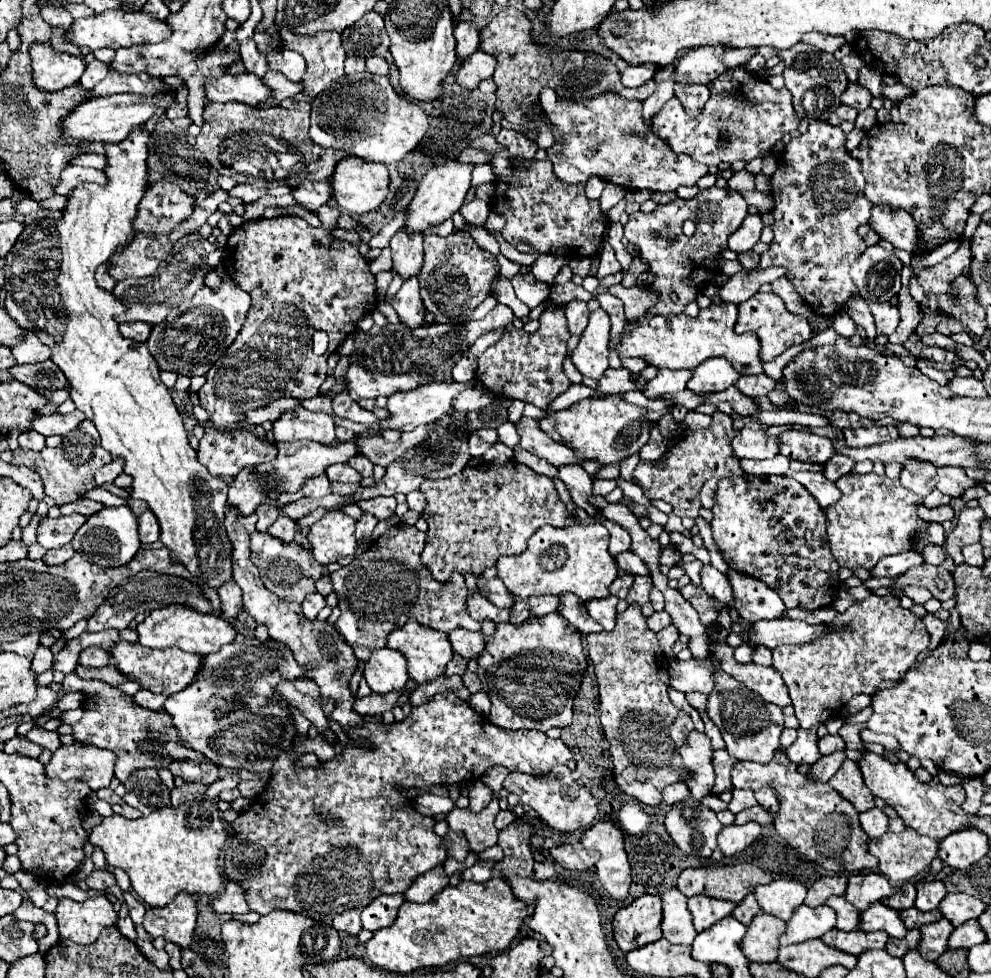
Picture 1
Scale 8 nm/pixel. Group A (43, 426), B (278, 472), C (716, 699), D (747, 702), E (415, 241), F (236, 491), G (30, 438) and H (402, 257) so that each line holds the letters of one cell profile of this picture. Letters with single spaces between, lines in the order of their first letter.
A
B F
C D
E H
G

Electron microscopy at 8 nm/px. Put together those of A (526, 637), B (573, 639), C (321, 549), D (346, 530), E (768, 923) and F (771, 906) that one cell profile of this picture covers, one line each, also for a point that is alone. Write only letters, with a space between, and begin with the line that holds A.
A B
C D
E
F

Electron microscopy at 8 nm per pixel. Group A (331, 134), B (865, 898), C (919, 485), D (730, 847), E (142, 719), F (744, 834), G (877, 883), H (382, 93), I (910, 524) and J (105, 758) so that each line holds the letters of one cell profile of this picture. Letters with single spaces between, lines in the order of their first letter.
A H
B G
C
D F
E
I
J

